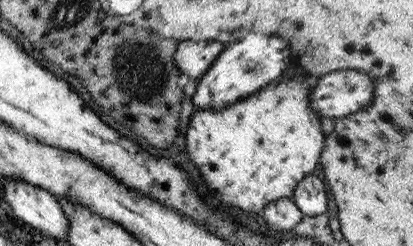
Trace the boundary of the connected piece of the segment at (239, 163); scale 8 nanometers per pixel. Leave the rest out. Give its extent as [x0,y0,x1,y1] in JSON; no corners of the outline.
[184,74,325,214]

